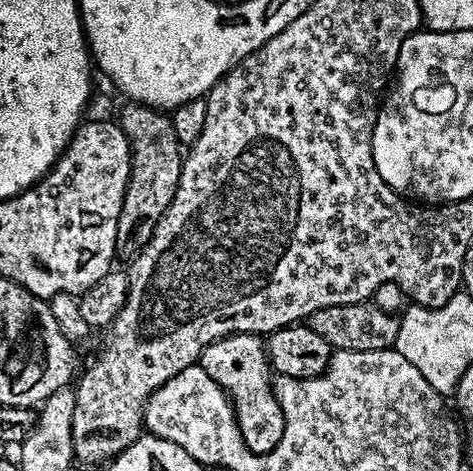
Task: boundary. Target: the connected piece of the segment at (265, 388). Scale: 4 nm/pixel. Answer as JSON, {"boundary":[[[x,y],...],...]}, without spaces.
{"boundary":[[[229,334],[204,348],[200,365],[229,398],[247,448],[257,454],[277,450],[280,436],[284,436],[286,411],[278,400],[275,383],[270,383],[272,367],[265,341],[257,334]]]}

